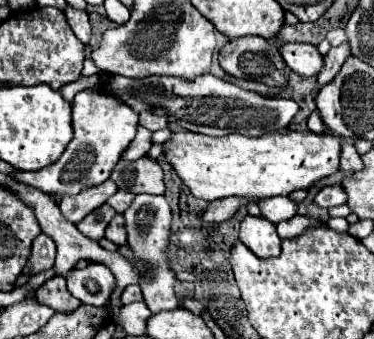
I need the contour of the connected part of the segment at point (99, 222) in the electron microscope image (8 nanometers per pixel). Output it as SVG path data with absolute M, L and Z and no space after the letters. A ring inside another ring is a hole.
M102 205L98 209L94 209L88 217L84 217L76 227L80 233L84 233L86 237L98 241L104 237L104 229L108 227L110 219L116 215L116 211L110 205Z

